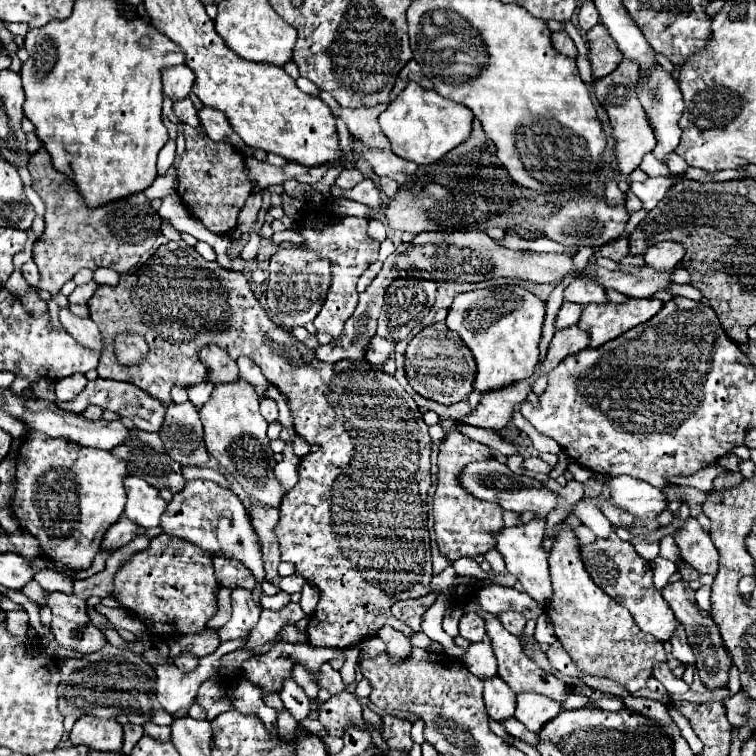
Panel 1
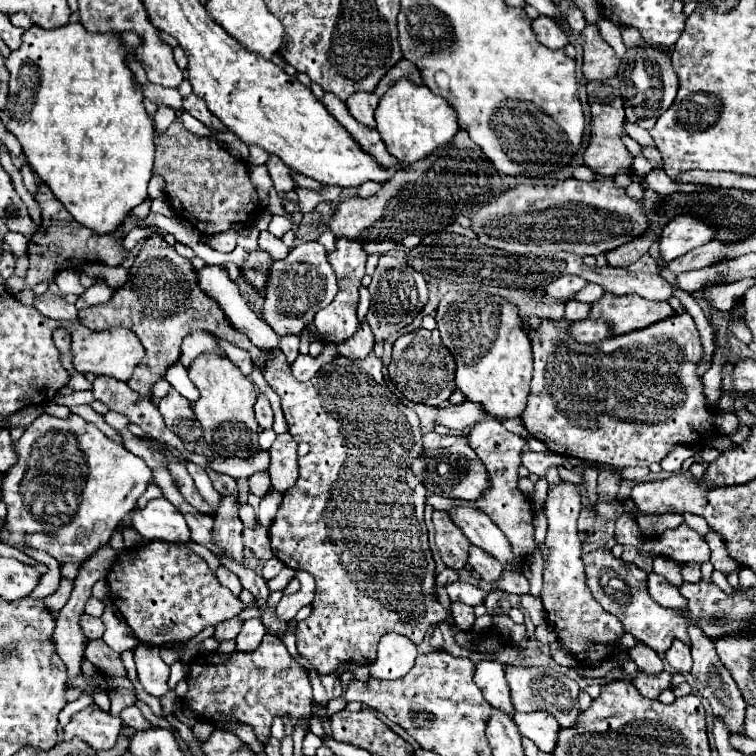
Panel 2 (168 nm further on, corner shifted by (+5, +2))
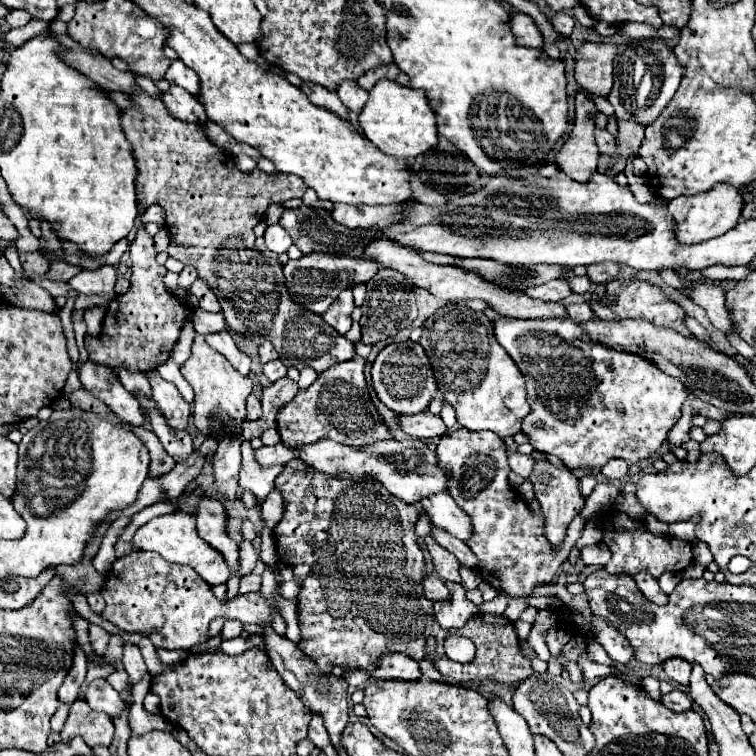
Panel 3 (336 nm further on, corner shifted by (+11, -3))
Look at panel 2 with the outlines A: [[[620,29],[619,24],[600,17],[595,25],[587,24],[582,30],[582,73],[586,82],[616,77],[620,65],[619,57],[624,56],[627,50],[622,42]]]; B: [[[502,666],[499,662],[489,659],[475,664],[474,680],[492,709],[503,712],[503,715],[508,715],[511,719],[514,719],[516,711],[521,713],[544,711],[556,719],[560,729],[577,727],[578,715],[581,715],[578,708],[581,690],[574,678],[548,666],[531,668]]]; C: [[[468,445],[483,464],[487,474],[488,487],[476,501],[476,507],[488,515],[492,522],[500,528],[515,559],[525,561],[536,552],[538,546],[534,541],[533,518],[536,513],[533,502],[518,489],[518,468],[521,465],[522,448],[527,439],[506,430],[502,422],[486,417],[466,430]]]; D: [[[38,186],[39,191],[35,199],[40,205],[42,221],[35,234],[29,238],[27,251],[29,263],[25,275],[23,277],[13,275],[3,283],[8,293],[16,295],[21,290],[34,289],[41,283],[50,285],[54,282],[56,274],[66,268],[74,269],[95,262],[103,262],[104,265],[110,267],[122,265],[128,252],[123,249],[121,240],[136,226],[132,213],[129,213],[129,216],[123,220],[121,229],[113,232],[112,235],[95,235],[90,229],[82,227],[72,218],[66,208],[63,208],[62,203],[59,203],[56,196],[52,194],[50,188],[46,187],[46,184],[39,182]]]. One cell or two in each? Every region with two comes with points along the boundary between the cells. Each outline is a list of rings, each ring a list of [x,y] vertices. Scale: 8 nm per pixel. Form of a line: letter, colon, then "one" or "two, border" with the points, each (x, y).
A: two, border (595, 24), (599, 34), (611, 46), (618, 57)
B: two, border (505, 668), (505, 680), (509, 686), (511, 702), (516, 710)
C: one
D: one

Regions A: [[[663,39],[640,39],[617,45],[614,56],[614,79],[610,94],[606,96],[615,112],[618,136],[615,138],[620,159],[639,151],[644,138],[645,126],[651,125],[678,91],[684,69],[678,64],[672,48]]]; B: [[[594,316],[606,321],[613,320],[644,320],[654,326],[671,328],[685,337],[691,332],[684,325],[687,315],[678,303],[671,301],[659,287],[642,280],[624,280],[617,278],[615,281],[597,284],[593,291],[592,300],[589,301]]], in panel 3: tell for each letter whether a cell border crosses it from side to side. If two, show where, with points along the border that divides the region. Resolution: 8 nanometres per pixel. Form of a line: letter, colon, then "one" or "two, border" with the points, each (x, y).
A: two, border (617, 119), (634, 120), (644, 126)
B: one

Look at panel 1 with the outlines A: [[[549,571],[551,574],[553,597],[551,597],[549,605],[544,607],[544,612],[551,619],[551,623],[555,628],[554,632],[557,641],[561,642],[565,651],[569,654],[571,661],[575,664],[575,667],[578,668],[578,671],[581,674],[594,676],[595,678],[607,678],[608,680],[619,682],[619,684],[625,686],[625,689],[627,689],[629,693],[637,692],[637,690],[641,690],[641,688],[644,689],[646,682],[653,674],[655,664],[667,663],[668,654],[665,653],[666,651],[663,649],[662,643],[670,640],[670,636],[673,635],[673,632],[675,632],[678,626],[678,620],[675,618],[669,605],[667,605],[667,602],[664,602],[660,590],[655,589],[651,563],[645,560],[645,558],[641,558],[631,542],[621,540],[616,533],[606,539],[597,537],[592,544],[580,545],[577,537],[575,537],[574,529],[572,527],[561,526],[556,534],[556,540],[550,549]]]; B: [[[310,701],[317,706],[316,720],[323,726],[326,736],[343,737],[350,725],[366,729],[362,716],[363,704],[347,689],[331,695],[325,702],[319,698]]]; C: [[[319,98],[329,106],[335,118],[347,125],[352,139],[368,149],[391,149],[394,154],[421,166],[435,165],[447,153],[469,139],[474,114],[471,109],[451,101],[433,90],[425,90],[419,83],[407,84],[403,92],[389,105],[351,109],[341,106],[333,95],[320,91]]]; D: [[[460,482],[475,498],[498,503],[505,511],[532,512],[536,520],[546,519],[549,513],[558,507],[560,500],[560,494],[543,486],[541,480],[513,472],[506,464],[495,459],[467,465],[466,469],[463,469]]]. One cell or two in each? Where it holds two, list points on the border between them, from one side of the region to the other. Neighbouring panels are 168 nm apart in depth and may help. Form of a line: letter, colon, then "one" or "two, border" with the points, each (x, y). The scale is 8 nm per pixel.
A: two, border (580, 545), (580, 559), (590, 578), (617, 601), (641, 629), (661, 643)
B: one
C: two, border (386, 105), (378, 116), (377, 122), (390, 148)
D: one

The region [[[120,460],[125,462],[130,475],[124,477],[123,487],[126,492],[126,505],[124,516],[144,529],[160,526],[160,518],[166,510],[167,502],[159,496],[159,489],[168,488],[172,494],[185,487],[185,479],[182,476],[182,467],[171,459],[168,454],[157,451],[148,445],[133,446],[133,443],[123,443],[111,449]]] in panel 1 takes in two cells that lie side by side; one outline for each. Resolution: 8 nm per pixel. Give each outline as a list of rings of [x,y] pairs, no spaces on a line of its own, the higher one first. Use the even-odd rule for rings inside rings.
[[[132,442],[114,446],[110,452],[125,462],[130,475],[143,478],[155,488],[168,488],[175,494],[185,487],[182,467],[166,453],[148,445],[133,446]]]
[[[134,475],[124,477],[123,487],[126,492],[124,516],[144,529],[159,527],[168,504],[159,496],[159,489]]]

